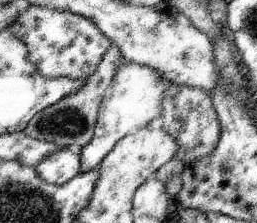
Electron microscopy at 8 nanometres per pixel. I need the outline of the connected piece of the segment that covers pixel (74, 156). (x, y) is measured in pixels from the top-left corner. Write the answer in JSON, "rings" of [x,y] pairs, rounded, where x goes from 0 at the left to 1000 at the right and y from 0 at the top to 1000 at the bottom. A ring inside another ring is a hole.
{"rings":[[[233,664],[179,700],[140,749],[148,785],[191,825],[237,834],[315,776],[307,673]]]}

